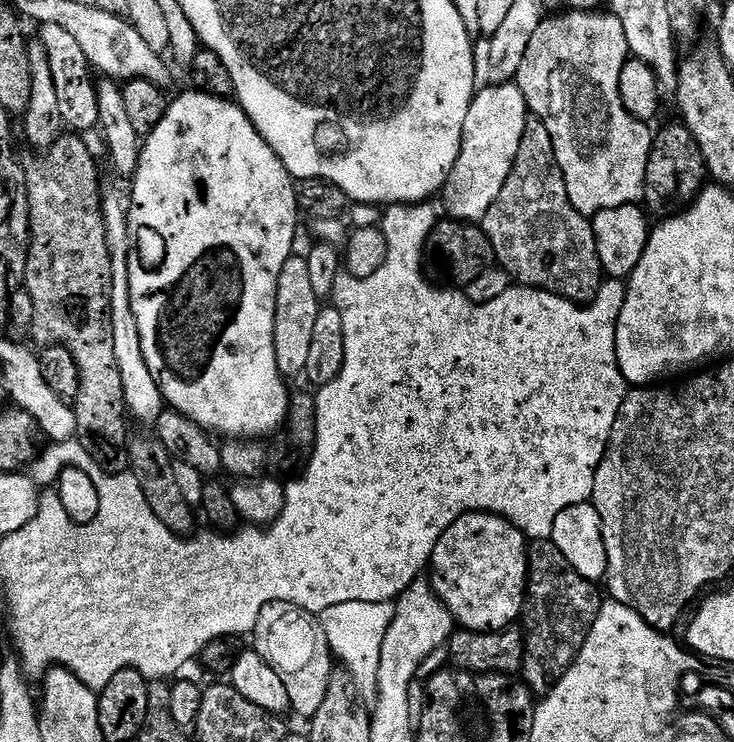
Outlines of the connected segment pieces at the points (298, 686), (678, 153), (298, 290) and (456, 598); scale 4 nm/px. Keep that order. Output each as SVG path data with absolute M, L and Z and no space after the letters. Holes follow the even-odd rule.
M274 602L262 610L254 639L254 651L268 663L274 674L278 674L278 678L282 678L286 694L293 696L291 711L305 718L316 716L324 701L320 694L327 692L334 671L332 648L319 619L290 602ZM299 692L317 692L317 696L299 696Z
M677 122L673 128L664 128L655 137L652 146L652 160L646 170L646 208L653 217L667 218L679 216L696 200L709 183L708 167L702 158L702 150L694 134L683 123Z
M293 256L288 259L279 275L278 298L276 299L276 326L274 328L274 344L276 357L281 373L292 376L305 373L310 360L310 348L313 346L314 327L318 314L322 310L322 302L318 299L311 284L308 261L305 257Z
M467 512L464 516L459 516L458 519L449 526L442 534L442 538L436 544L436 548L432 552L430 561L430 583L432 589L436 591L440 601L448 607L453 621L461 629L470 632L502 632L513 627L512 624L516 619L521 619L522 613L526 608L526 593L528 591L528 553L530 551L530 541L519 528L515 528L509 520L505 520L502 516L494 516L491 512Z

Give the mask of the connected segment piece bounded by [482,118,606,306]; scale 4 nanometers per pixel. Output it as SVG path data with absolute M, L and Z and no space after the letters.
M529 119L510 178L506 186L502 186L502 194L498 194L494 206L490 206L490 210L484 216L482 227L494 246L496 264L511 274L517 285L538 288L542 292L553 292L556 296L563 296L565 300L572 301L576 306L587 306L600 295L606 273L598 258L592 221L583 216L570 202L564 175L554 154L554 142L543 120Z

